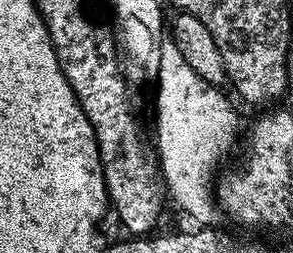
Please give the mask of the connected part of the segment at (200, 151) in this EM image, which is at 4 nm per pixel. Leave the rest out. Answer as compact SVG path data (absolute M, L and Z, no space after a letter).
M166 43L161 46L161 58L159 59L159 75L157 76L155 82L155 90L157 89L157 145L155 141L155 151L159 156L159 168L161 170L161 176L163 178L164 184L167 186L168 192L173 193L177 197L185 197L185 213L189 217L194 217L198 222L198 226L205 227L210 224L209 221L213 217L213 205L215 209L215 176L213 177L213 172L217 169L217 164L228 155L233 149L233 140L237 137L237 113L233 110L233 105L228 101L227 98L221 94L222 90L215 85L207 84L203 79L199 77L187 65L186 59L183 59L183 54L175 44Z

